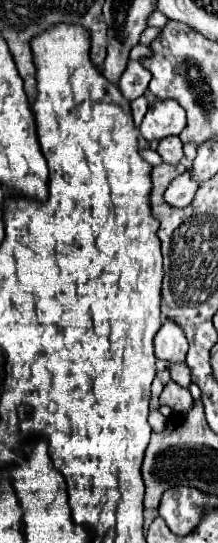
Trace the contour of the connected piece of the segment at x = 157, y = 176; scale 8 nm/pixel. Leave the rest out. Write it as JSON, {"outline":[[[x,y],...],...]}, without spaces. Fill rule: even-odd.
{"outline":[[[158,164],[158,166],[154,166],[152,168],[152,192],[164,192],[166,186],[170,184],[170,180],[176,178],[176,174],[184,172],[182,164],[178,164],[178,166],[170,166],[170,164]],[[178,166],[180,166],[180,170],[174,170]]]}

